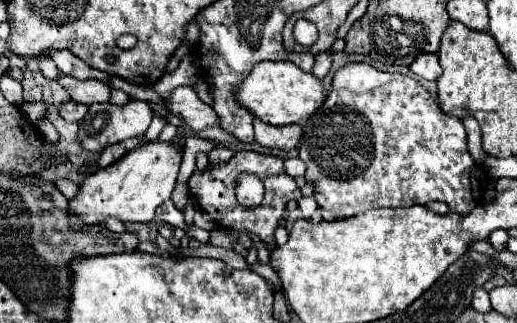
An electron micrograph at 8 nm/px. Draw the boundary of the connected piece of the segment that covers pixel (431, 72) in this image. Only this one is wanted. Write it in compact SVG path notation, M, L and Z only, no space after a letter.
M419 54L415 62L411 64L413 74L425 80L437 80L441 76L441 66L437 60L437 54Z

